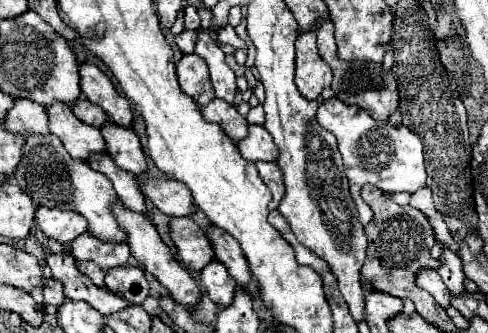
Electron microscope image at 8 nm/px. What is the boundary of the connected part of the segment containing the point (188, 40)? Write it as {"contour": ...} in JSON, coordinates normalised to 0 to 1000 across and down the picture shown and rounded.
{"contour":[[[377,90],[377,96],[365,102],[357,120],[361,120],[365,144],[369,144],[377,162],[393,162],[393,156],[398,156],[398,138],[402,138],[402,120],[406,120],[406,96],[402,96],[402,90]]]}

